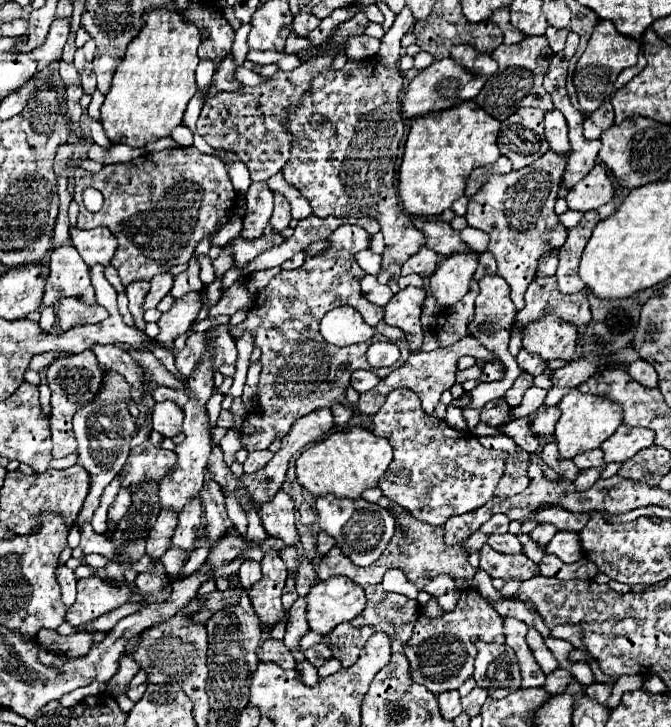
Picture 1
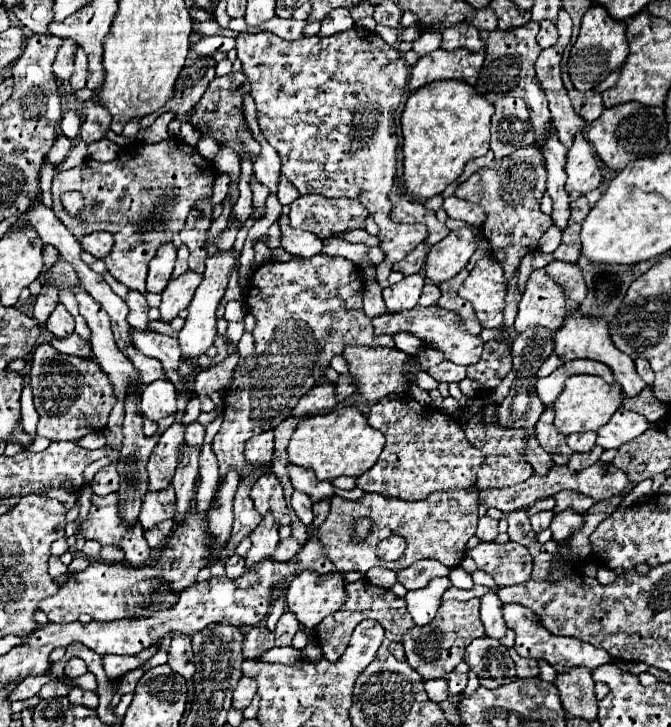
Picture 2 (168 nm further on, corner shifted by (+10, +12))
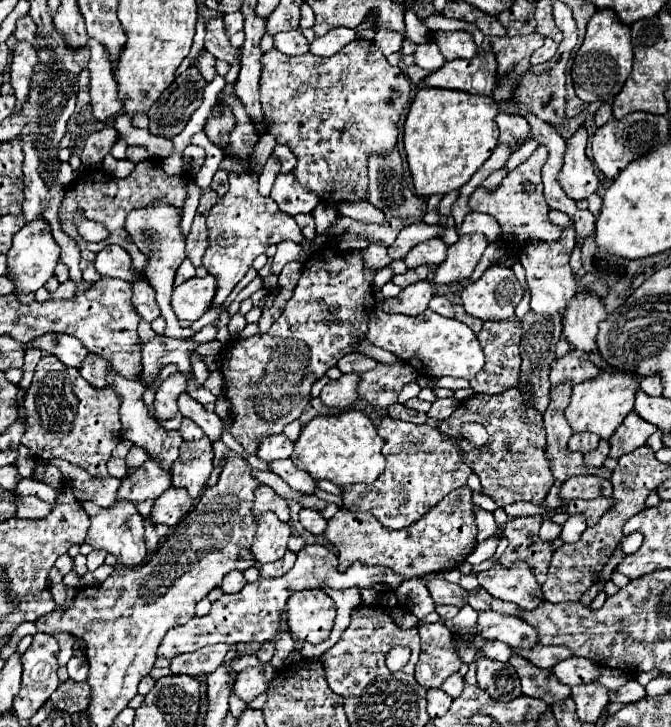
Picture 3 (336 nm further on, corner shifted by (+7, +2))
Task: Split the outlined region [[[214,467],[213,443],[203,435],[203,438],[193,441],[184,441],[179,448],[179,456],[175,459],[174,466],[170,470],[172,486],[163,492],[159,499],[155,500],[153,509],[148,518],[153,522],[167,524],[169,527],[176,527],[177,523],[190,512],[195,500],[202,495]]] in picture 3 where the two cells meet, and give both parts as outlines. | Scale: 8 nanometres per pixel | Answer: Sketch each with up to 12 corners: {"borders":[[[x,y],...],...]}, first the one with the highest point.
{"borders":[[[184,441],[172,486],[202,495],[214,467],[213,443]],[[170,486],[148,518],[174,528],[195,500],[186,489]]]}

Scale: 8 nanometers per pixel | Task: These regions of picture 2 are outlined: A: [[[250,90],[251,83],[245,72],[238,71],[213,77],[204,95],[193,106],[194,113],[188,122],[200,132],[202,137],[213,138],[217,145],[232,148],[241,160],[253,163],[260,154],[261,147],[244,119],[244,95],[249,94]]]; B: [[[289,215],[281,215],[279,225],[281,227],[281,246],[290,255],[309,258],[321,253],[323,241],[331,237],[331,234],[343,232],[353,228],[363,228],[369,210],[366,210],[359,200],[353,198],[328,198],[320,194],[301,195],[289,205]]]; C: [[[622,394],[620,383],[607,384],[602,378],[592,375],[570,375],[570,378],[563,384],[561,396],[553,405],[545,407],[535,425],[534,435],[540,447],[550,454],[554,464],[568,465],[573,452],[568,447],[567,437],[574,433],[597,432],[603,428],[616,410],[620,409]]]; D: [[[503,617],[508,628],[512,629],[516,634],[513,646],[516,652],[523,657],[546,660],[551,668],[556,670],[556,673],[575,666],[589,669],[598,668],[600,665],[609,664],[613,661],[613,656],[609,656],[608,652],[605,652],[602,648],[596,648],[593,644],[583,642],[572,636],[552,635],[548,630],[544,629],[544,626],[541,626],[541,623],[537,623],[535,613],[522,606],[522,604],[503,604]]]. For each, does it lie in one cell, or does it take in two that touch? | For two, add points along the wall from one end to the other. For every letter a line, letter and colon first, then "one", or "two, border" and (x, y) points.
A: one
B: two, border (289, 215), (288, 222), (292, 227), (313, 232), (322, 241)
C: two, border (553, 405), (554, 418), (552, 425), (567, 436)
D: one

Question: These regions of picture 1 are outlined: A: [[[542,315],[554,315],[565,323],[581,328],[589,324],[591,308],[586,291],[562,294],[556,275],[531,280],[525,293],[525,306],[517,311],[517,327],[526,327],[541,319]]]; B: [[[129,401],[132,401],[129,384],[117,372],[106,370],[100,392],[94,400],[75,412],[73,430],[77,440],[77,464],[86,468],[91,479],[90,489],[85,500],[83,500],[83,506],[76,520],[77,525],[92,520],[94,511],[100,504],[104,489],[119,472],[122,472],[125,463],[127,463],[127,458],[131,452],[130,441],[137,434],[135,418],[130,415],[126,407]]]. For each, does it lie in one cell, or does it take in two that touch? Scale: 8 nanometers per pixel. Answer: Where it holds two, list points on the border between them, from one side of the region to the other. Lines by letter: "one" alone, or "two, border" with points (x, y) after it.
A: one
B: one

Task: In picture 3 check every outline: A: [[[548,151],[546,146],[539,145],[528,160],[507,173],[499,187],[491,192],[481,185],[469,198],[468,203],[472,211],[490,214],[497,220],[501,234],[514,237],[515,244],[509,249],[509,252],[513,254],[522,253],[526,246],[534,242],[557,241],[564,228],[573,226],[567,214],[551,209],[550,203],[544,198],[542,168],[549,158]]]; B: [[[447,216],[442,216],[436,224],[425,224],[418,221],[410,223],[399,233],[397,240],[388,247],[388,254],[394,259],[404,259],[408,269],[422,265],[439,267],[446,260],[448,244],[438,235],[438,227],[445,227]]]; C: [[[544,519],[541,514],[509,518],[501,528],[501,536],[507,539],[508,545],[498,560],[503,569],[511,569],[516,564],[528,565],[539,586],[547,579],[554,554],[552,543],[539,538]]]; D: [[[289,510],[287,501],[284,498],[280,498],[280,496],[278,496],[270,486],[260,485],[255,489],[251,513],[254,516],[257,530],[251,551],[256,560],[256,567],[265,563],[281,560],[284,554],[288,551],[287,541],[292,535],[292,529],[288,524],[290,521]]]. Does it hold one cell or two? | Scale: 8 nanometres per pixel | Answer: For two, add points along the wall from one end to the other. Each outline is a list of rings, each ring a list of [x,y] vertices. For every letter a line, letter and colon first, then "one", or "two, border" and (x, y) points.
A: two, border (552, 209), (548, 213), (549, 219), (563, 228)
B: two, border (438, 236), (430, 237), (417, 243), (406, 255)
C: one
D: two, border (254, 517), (261, 515), (265, 511), (272, 511), (282, 521), (287, 523)

